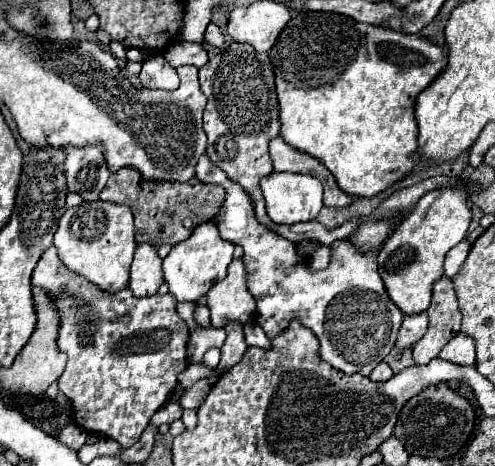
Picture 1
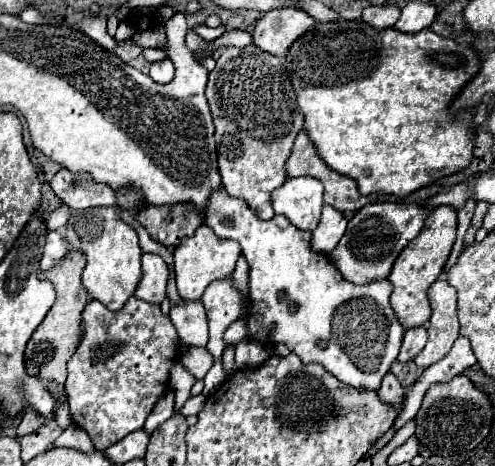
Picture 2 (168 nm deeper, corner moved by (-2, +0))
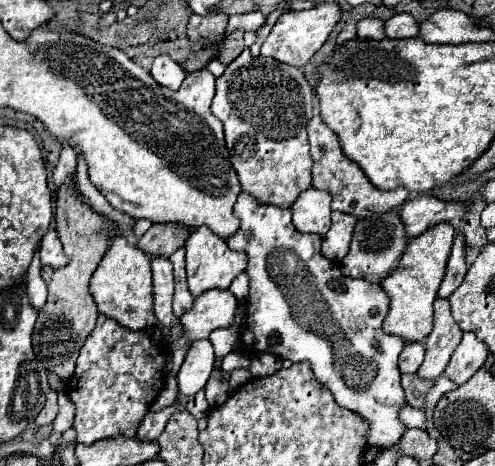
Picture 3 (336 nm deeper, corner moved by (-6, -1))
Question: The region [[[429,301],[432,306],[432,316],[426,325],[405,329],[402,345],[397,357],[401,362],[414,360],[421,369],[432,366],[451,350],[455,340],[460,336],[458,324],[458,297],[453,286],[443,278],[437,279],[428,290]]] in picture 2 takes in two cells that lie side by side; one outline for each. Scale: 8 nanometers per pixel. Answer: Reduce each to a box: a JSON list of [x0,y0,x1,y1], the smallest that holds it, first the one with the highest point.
[[414,278,460,369],[397,325,428,362]]

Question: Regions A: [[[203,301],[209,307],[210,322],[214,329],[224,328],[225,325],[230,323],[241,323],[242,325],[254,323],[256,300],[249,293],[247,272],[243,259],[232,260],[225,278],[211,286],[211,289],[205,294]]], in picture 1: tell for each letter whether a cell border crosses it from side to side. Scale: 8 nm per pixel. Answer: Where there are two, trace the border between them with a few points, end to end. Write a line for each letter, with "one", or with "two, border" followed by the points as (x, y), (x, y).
A: one

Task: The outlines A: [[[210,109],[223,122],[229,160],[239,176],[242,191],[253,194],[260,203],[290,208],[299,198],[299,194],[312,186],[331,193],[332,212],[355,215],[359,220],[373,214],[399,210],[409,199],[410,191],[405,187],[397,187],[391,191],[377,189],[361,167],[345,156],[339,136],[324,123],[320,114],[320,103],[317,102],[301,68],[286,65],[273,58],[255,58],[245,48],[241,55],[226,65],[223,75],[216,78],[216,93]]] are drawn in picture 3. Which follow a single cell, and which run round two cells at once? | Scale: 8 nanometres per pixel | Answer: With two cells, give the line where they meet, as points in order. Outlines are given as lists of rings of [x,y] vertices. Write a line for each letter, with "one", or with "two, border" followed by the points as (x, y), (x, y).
A: two, border (316, 100), (312, 104), (311, 117), (307, 124), (309, 153), (313, 162), (312, 185)

